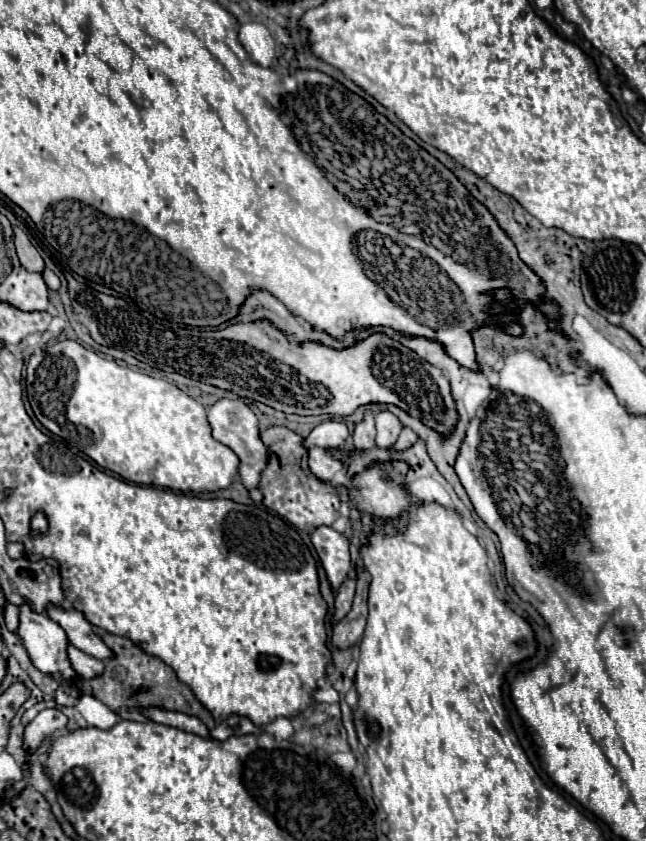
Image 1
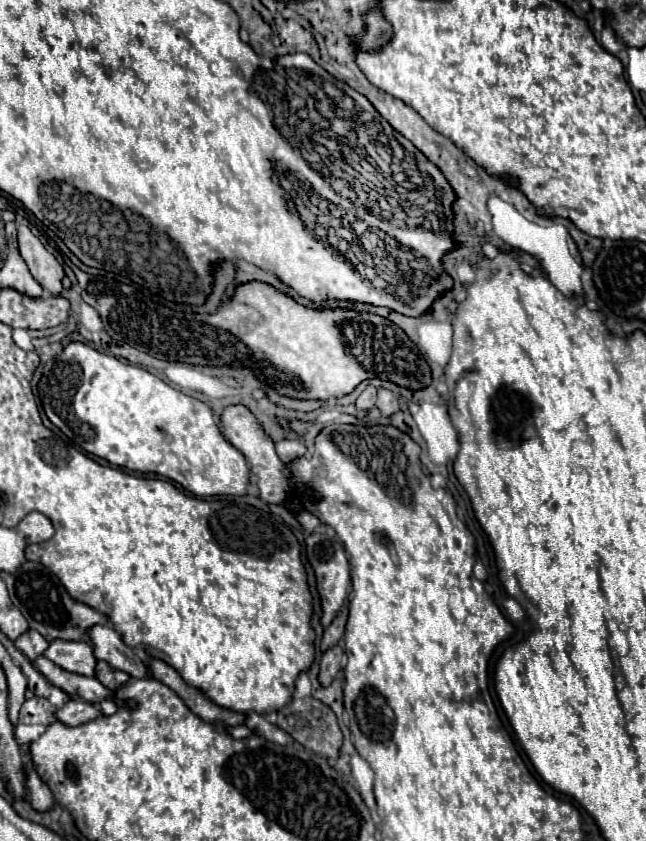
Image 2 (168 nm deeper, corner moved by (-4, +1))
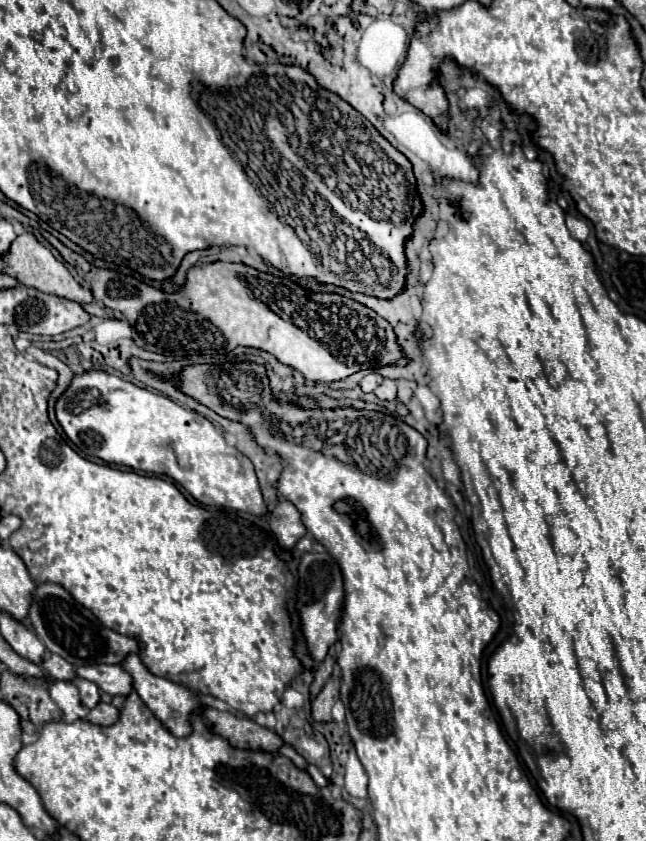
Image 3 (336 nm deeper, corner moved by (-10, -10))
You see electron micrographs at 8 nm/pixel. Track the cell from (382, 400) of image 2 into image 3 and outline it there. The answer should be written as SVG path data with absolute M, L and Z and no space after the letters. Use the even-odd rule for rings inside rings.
M383 379L383 383L375 389L375 395L379 399L395 399L397 397L397 387L393 379Z

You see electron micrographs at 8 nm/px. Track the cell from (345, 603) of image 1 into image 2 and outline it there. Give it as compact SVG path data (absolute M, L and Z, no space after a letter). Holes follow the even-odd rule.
M345 602L345 606L341 608L341 612L337 614L337 618L324 630L320 643L321 650L327 650L327 648L335 646L342 638L347 622L347 612L349 612L349 602Z

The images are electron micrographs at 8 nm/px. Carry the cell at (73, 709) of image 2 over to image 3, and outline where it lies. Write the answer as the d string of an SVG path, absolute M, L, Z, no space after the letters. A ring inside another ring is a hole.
M97 703L97 707L93 707L89 713L87 713L87 721L91 723L97 723L97 725L113 725L117 719L119 719L121 711L113 705L107 705L107 703Z

